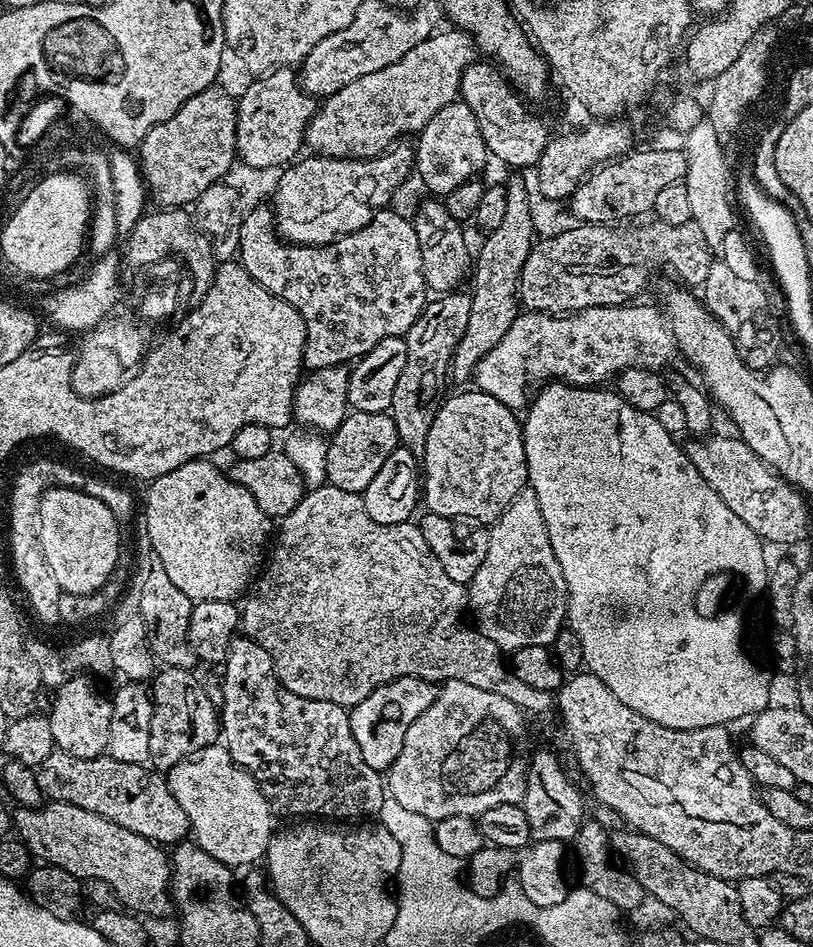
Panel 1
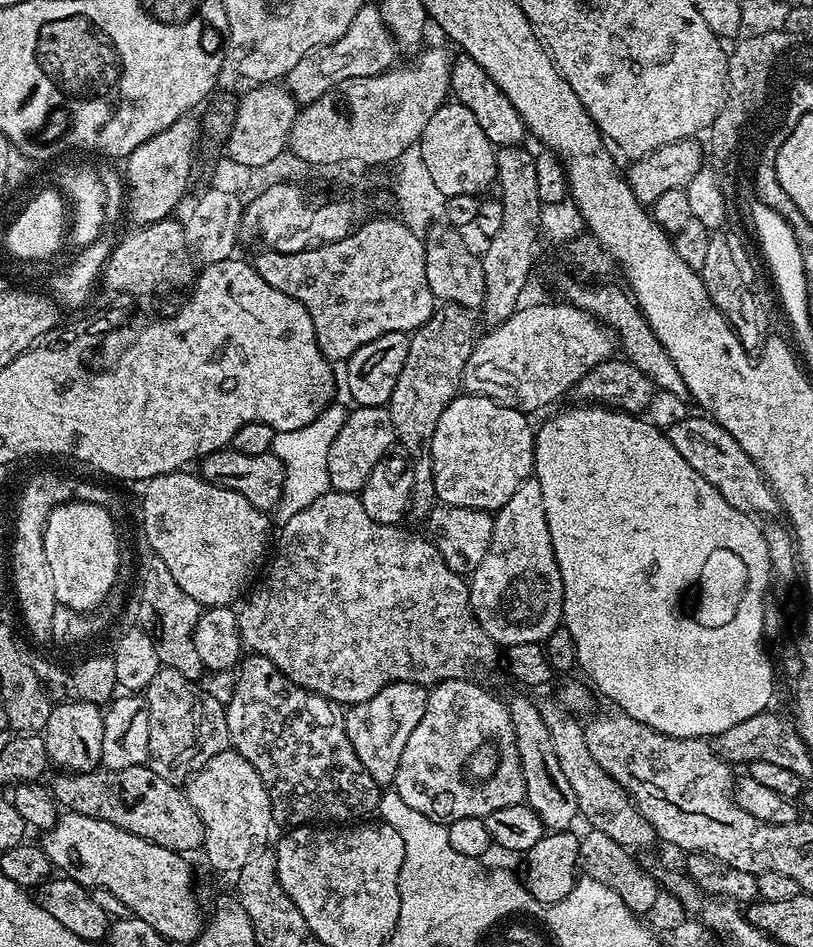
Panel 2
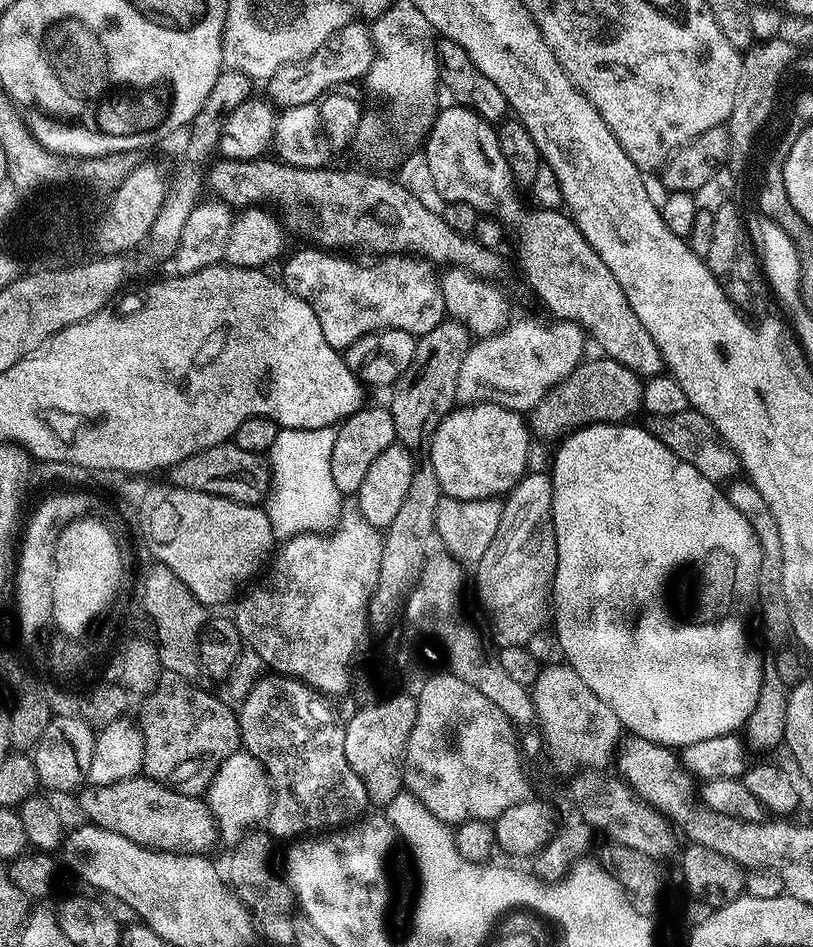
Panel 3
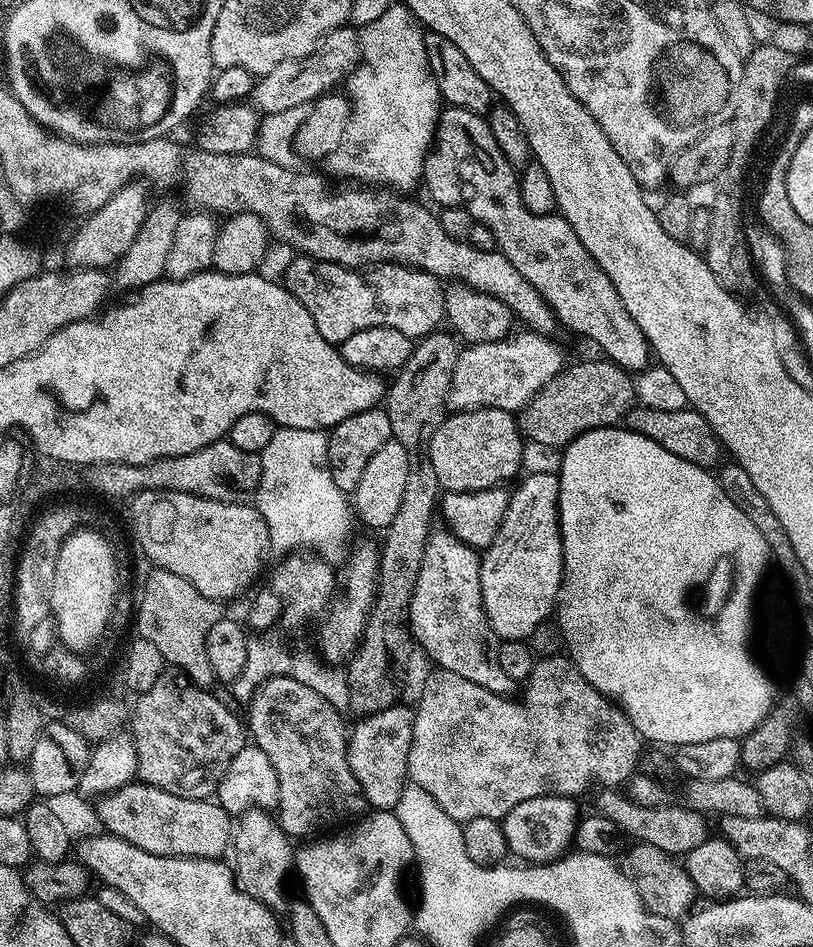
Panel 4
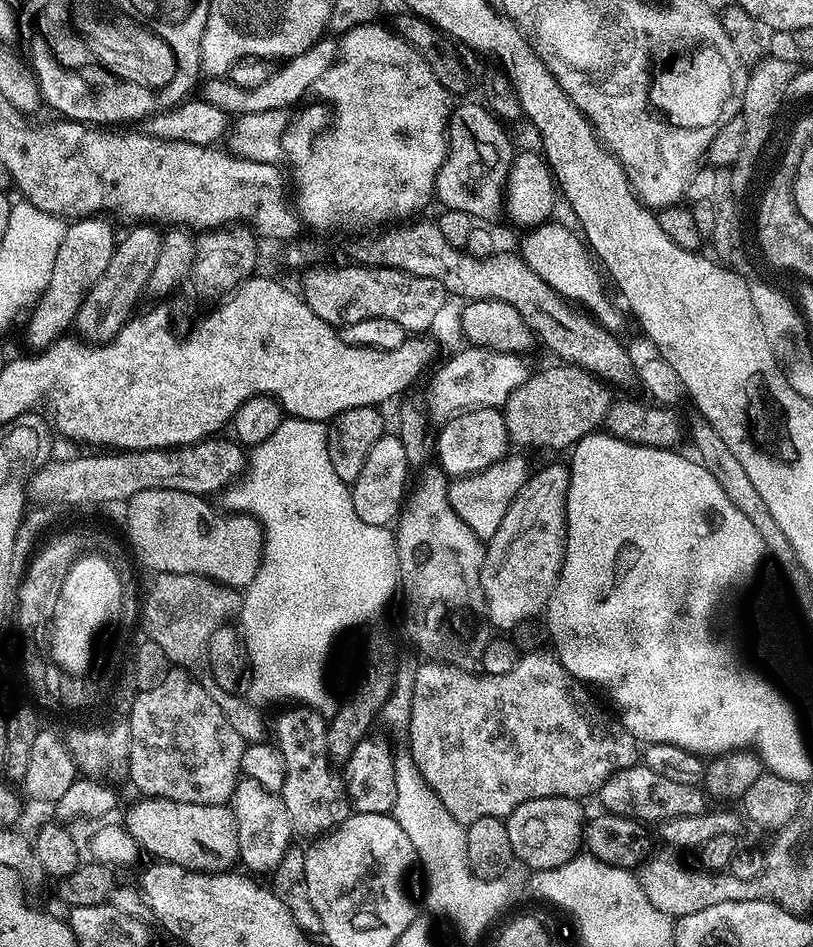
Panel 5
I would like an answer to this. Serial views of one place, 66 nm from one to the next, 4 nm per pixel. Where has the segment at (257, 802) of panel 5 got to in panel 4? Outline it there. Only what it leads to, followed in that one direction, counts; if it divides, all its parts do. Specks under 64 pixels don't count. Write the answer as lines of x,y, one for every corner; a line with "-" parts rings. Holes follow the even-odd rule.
254,807
241,815
234,832
234,879
237,888
270,909
279,909
284,900
284,875
294,864
292,844
293,841
280,829
277,817
271,811

